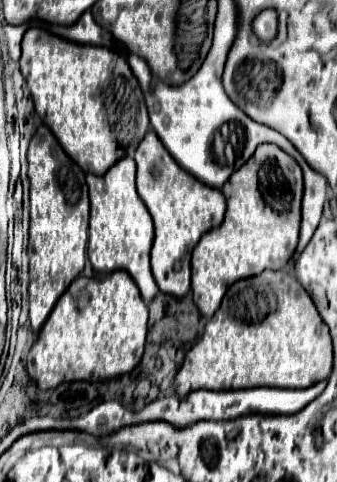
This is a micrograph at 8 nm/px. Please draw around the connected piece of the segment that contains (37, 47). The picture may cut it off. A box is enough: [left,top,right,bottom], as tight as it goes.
[20,27,118,175]

